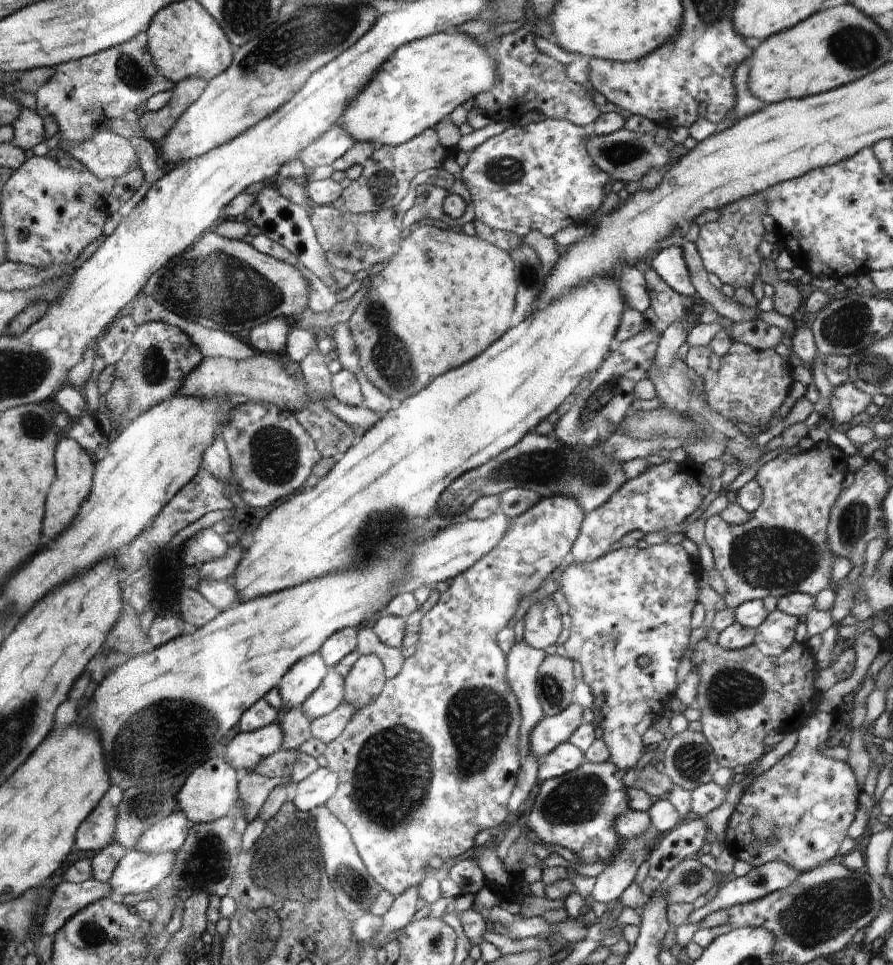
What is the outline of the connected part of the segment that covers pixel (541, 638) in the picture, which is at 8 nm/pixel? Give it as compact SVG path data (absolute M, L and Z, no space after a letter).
M552 596L536 602L525 614L524 640L535 649L548 648L556 644L562 632L562 620Z

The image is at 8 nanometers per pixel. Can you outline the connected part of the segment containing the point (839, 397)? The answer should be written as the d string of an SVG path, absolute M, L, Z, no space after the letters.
M848 380L834 387L831 396L832 416L835 422L853 423L852 418L864 412L871 402L872 397L867 392L862 392Z

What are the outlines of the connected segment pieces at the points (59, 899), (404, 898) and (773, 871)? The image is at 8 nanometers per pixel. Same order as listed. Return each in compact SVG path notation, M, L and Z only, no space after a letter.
M94 878L81 883L62 881L46 906L42 932L56 934L62 931L66 921L73 914L80 912L91 902L110 896L111 892L111 886L108 883L101 883Z
M411 886L406 889L400 896L397 896L392 903L392 906L384 914L384 926L382 930L378 932L378 936L372 940L374 942L374 948L376 948L376 942L382 940L384 936L389 936L392 932L404 928L416 914L416 902L418 902L419 886Z
M770 861L765 865L753 867L743 877L728 877L724 883L719 885L718 894L714 900L692 911L687 922L700 923L706 915L714 911L764 898L794 882L799 874L785 862Z

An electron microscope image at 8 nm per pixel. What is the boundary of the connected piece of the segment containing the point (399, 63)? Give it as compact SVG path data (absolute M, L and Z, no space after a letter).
M448 30L452 34L434 34L434 36L414 39L405 45L378 74L374 73L370 86L362 89L358 98L349 100L345 112L337 120L336 124L344 129L355 142L372 143L374 146L390 145L397 147L417 137L425 130L432 129L444 117L447 117L457 106L468 99L473 99L480 93L486 93L492 89L497 80L497 67L489 51L484 45L480 45L469 35L459 33L456 30Z

